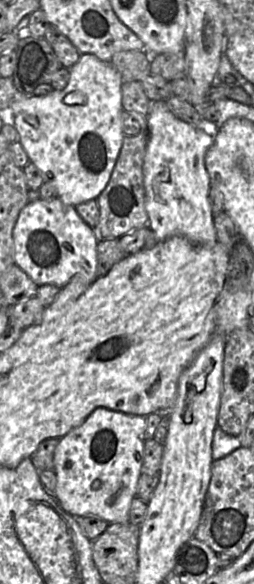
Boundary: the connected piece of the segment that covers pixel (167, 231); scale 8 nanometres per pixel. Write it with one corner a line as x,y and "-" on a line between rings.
165,100
151,102
146,115
148,143
143,164
146,211
148,227
154,232
157,242
172,236
183,236
201,246
218,243
214,227
213,213
209,201
211,180
205,165
205,155
212,146
215,135
209,134
194,125
177,118
167,107

